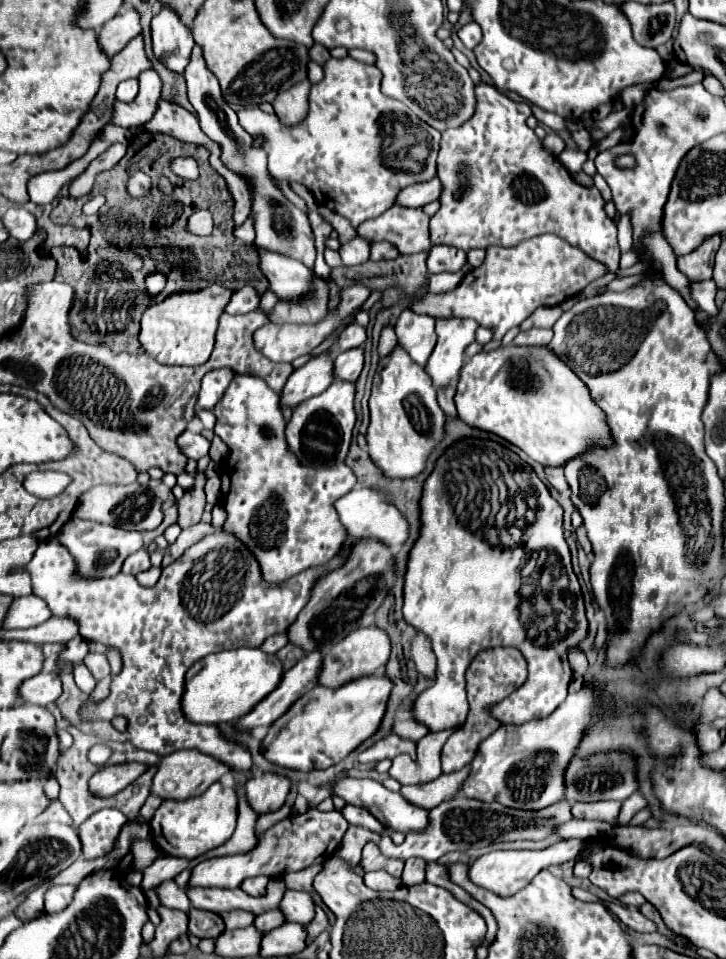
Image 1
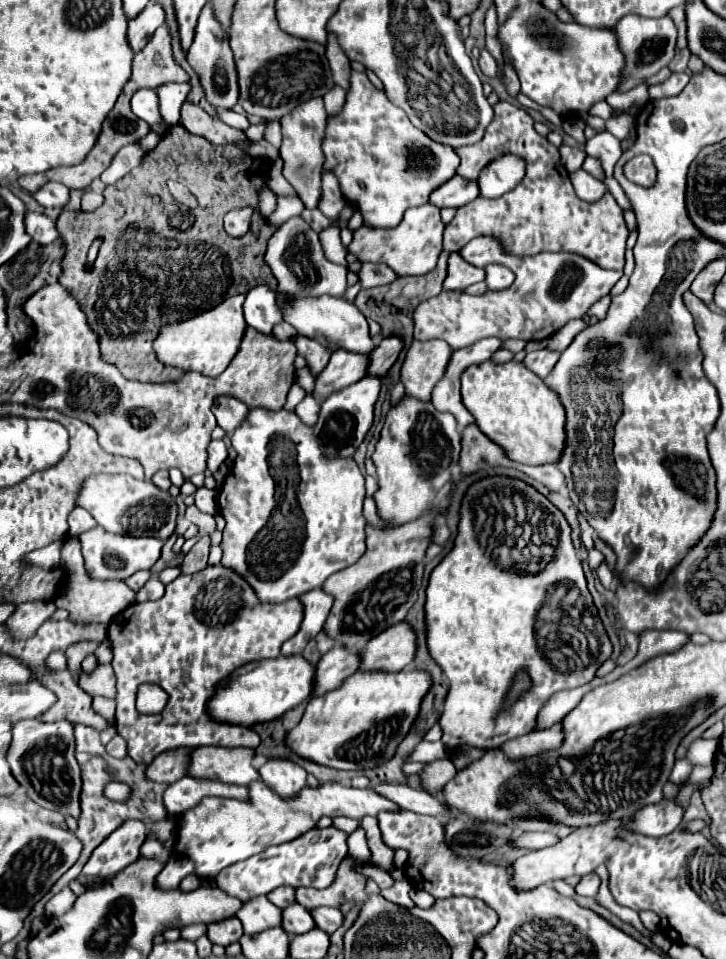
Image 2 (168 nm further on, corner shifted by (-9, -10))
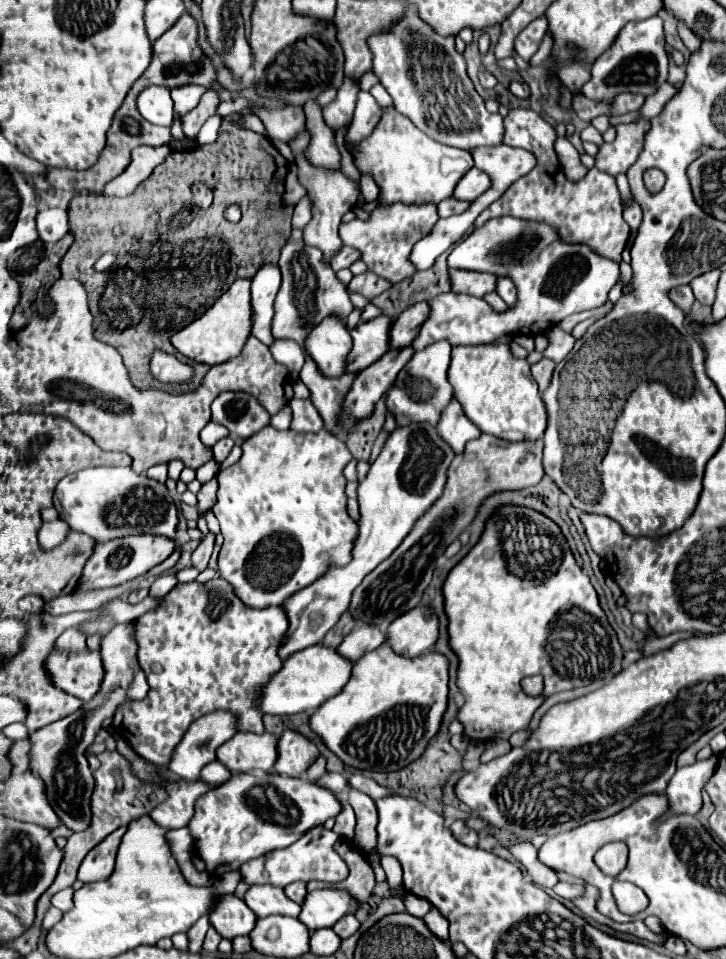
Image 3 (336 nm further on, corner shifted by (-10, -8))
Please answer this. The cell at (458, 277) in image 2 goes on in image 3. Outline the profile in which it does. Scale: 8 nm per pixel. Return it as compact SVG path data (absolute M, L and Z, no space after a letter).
M449 268L449 278L451 278L453 292L463 292L463 294L481 298L483 294L495 290L495 276L489 272L471 272L471 270Z

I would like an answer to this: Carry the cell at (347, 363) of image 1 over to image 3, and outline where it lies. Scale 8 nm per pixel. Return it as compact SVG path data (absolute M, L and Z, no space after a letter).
M425 302L413 304L411 308L407 308L407 312L403 312L403 316L399 316L399 320L395 320L393 326L391 326L389 346L391 348L411 346L411 342L417 336L425 318L427 318L427 304Z

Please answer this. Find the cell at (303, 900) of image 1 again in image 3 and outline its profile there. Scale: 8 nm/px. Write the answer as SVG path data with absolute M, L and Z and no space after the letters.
M353 914L343 916L343 918L341 918L341 920L337 920L337 922L335 922L335 926L333 926L335 934L337 934L337 936L341 936L341 938L349 938L357 928L359 928L359 920L357 920Z

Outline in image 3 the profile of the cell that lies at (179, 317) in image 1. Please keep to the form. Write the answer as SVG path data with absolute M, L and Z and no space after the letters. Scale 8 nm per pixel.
M235 280L231 284L229 292L225 292L199 320L189 324L187 328L179 330L173 338L171 344L187 358L207 364L207 366L217 366L223 364L243 350L249 334L251 334L251 304L249 304L249 280Z

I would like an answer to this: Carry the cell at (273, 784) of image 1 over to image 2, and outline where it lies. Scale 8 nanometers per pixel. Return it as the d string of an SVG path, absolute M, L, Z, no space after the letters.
M270 758L260 766L260 776L282 798L290 798L306 786L306 770L286 758Z

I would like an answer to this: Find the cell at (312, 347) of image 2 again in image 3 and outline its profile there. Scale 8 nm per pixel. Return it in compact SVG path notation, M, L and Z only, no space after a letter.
M307 352L305 364L303 364L303 370L301 370L301 380L311 390L311 402L315 404L321 418L325 420L325 428L333 434L339 432L337 414L339 414L339 408L341 408L343 396L351 388L353 378L355 376L351 376L351 374L349 376L337 376L337 378L325 376Z

